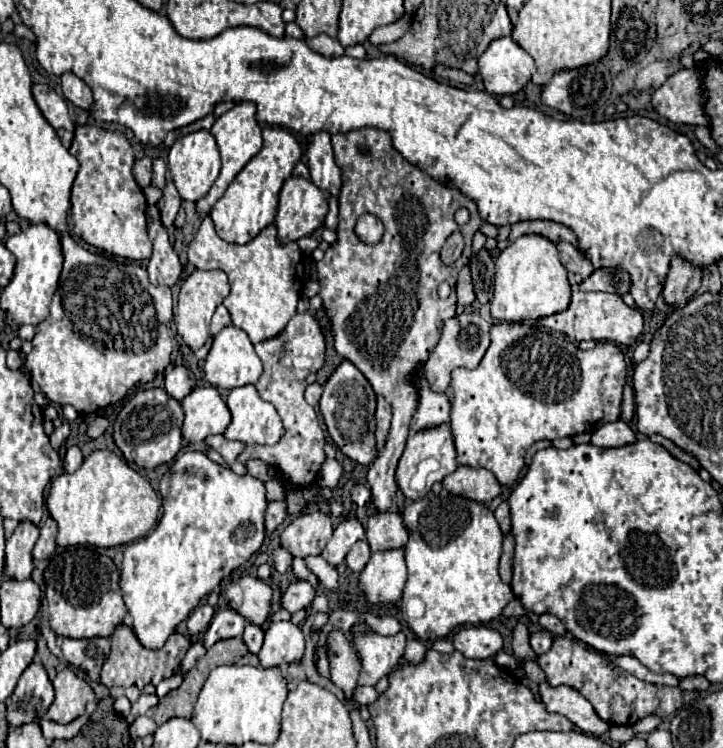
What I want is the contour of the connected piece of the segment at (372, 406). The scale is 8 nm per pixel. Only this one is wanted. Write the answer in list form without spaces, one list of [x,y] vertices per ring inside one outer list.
[[[344,360],[334,374],[324,384],[324,394],[320,398],[320,412],[324,416],[324,424],[328,434],[332,436],[334,444],[354,462],[358,464],[372,464],[378,450],[374,438],[374,410],[376,410],[376,394],[364,374],[348,360]]]

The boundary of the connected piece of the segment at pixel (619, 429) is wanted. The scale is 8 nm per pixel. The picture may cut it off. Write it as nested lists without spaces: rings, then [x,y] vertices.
[[[622,420],[602,424],[592,434],[592,444],[598,448],[620,448],[620,446],[634,444],[634,442],[636,442],[636,436],[634,436],[632,428]]]

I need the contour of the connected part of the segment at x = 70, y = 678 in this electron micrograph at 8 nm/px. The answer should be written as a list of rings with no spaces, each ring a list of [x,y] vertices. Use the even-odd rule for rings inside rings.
[[[70,668],[58,670],[54,678],[54,690],[56,698],[50,710],[46,712],[46,718],[58,724],[70,724],[72,720],[84,714],[88,702],[96,700],[88,682],[78,678]]]

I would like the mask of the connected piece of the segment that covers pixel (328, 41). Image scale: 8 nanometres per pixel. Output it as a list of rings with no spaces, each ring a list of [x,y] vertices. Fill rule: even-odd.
[[[318,34],[314,38],[304,38],[304,42],[318,54],[326,56],[326,58],[332,58],[332,56],[342,56],[344,54],[344,48],[342,44],[336,40],[336,38],[330,38],[326,34]]]

